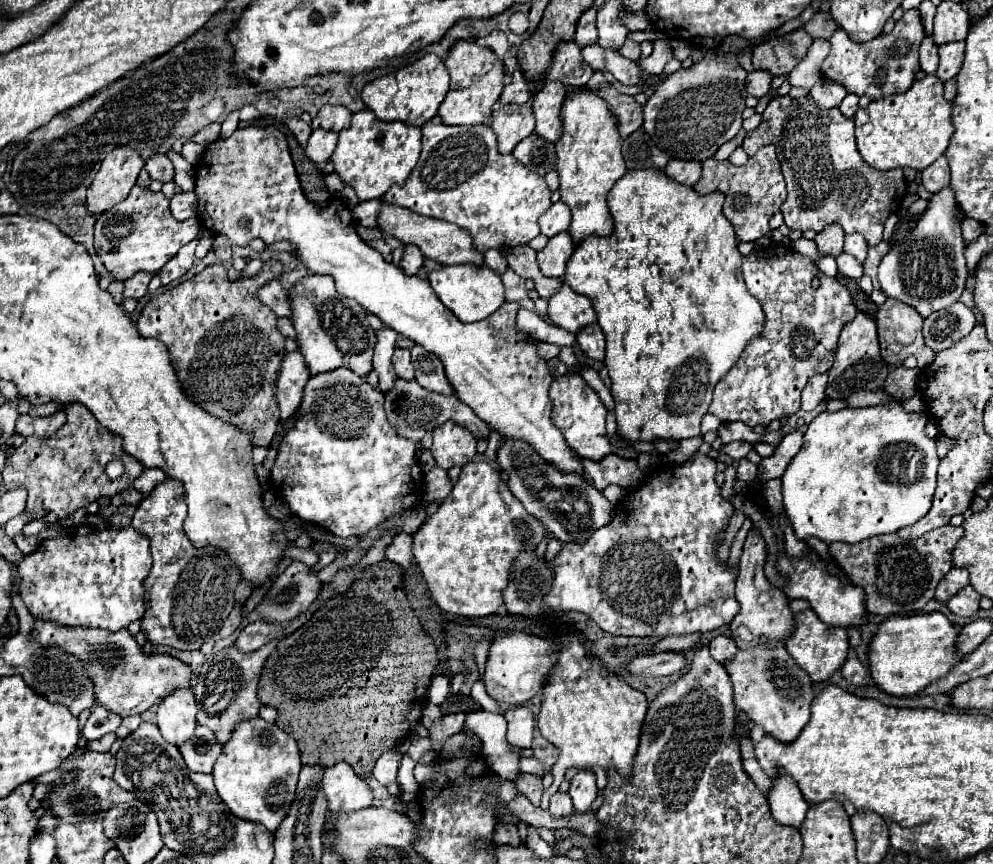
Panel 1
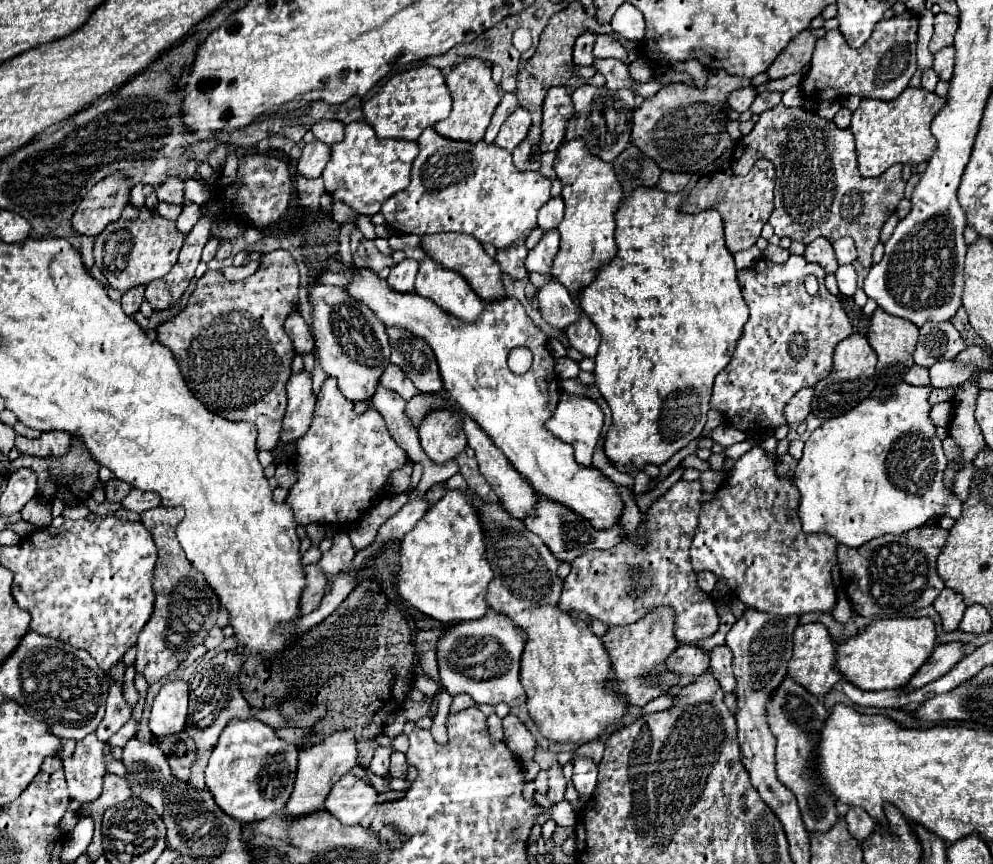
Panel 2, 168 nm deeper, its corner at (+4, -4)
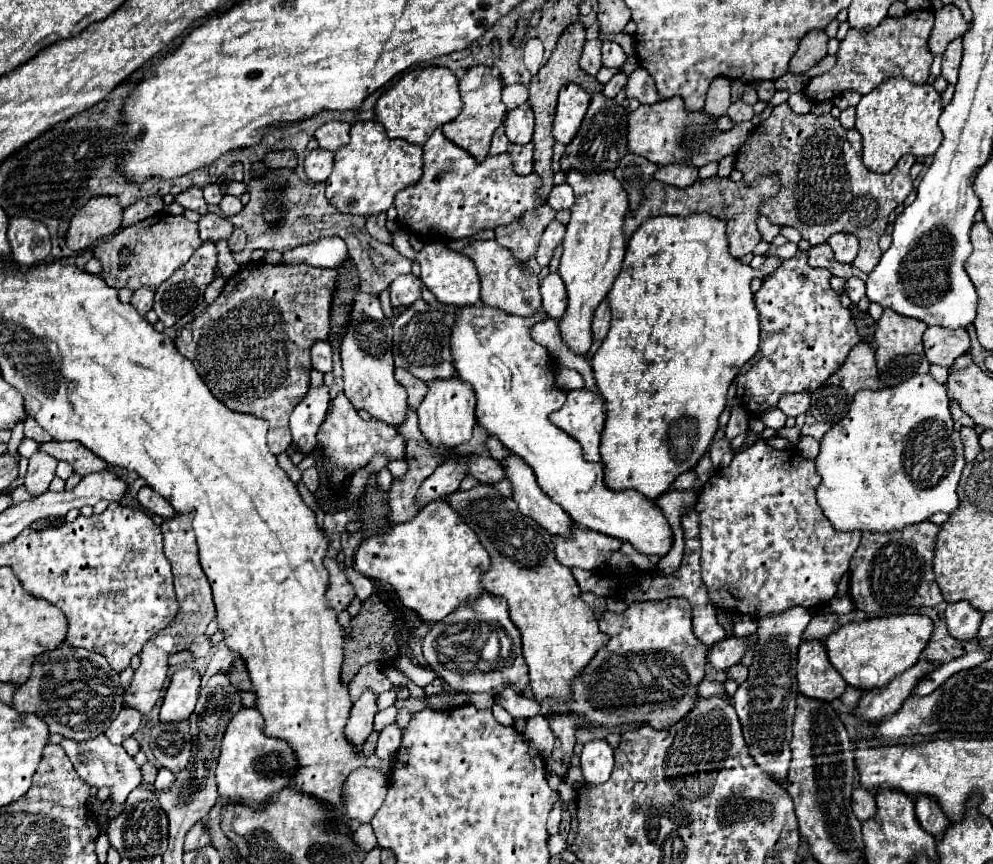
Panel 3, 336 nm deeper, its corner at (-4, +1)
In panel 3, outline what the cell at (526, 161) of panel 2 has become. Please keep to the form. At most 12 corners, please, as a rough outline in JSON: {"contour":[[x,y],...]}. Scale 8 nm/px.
{"contour":[[534,143],[508,145],[520,175],[534,171]]}

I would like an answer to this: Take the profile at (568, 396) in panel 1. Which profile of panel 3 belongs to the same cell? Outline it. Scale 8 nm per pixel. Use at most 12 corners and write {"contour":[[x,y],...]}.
{"contour":[[568,391],[550,421],[572,435],[586,461],[600,461],[604,399]]}

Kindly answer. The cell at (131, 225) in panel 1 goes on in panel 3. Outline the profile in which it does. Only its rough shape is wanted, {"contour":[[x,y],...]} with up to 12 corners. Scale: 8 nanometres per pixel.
{"contour":[[162,213],[94,247],[110,287],[156,289],[202,241]]}

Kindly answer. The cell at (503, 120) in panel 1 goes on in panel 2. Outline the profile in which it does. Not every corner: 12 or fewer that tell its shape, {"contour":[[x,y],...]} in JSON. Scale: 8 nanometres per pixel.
{"contour":[[522,106],[502,124],[494,144],[512,152],[530,130]]}

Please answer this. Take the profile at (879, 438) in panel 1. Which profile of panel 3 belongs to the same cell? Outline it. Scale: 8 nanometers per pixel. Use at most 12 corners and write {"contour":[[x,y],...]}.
{"contour":[[930,373],[856,393],[820,441],[838,531],[956,511],[964,465]]}

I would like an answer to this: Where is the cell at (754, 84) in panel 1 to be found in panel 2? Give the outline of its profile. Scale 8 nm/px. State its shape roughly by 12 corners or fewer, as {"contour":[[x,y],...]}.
{"contour":[[754,88],[732,92],[728,104],[742,114],[756,98]]}

